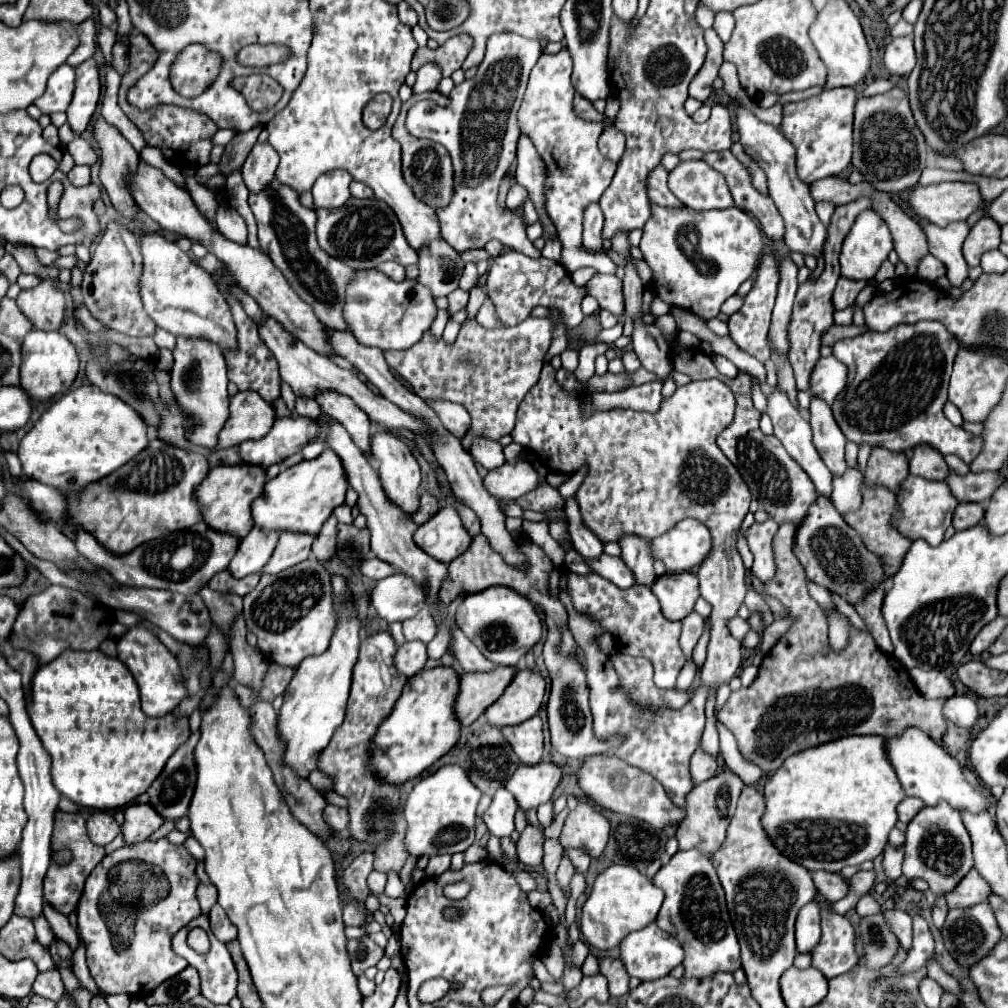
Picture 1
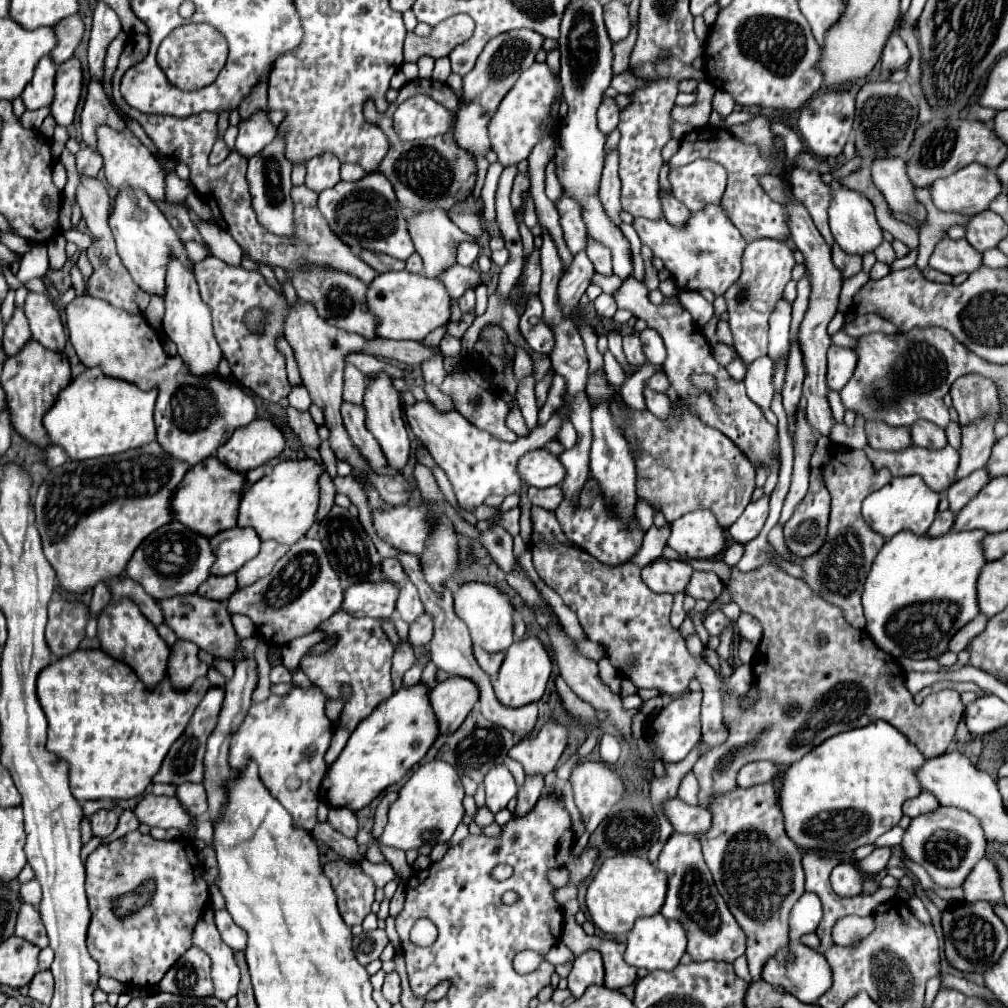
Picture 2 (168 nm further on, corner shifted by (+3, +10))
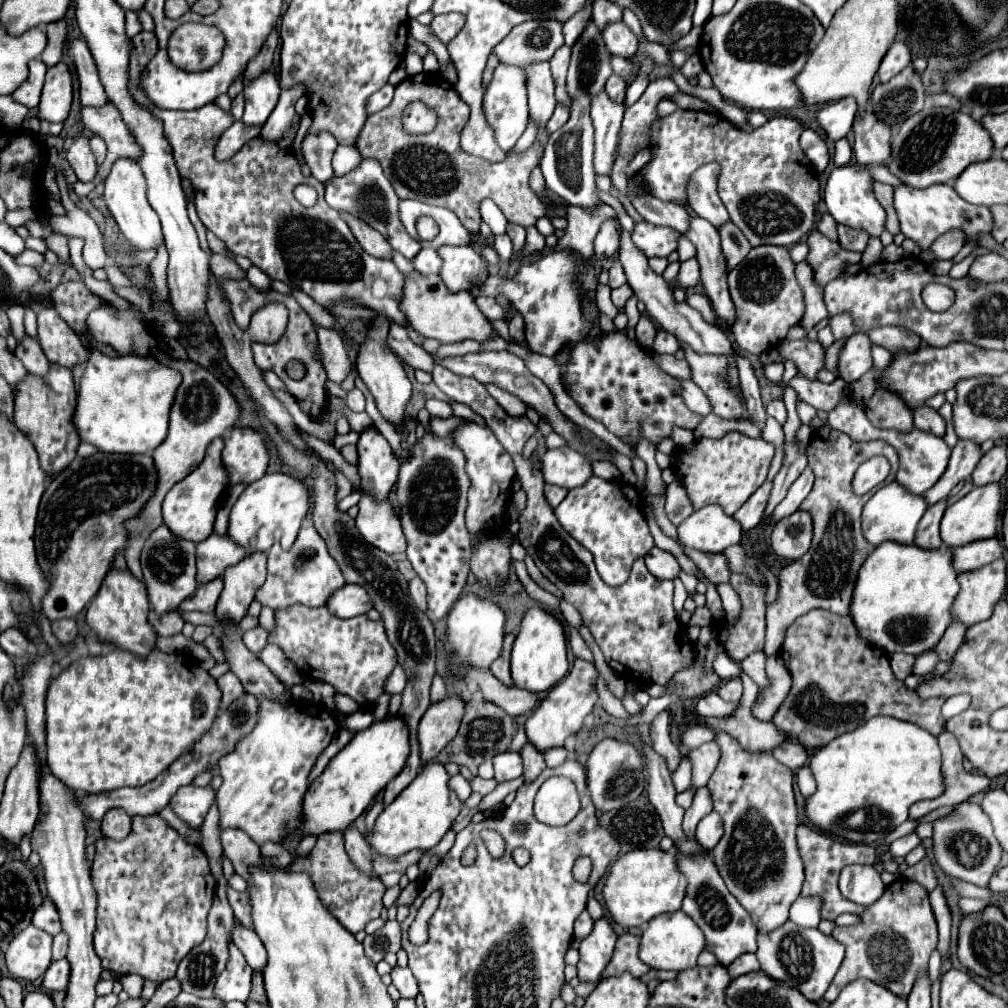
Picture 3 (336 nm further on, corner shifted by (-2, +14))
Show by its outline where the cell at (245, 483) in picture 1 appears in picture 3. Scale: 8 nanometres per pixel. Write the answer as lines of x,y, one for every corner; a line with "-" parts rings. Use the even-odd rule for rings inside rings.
221,440
211,442
211,448
207,448
207,456
195,472
191,472
187,478
177,482
163,500
163,522
185,540
203,542
213,534
215,524
215,504
221,496
221,492
229,486
229,476
225,472
225,466
221,462

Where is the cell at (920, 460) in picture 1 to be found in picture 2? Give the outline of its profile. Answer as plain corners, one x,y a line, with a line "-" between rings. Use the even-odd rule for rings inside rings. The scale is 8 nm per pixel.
918,420
912,424
912,442
916,446
932,448
932,450
944,448
948,444
944,430
938,428
936,424
930,424
928,420

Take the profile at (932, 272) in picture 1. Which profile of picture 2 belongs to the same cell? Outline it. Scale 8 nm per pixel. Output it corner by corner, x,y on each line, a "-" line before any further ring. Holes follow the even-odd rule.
944,238
936,244
928,264
944,274
960,274
960,272
970,274
982,266
982,254
976,252
964,238
962,240

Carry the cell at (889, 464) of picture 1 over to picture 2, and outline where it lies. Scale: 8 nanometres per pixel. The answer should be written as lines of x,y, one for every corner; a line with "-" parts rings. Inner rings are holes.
872,420
866,422
866,436
868,436
868,444
876,450
898,452
912,446
908,428
890,428
888,424
878,424

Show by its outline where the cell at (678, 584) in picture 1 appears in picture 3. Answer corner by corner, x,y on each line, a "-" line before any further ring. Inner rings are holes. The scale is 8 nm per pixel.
657,546
645,556
645,564
647,564
649,572
653,576
657,576
659,580
673,580
681,572
677,558
671,552
665,552
665,550
657,548

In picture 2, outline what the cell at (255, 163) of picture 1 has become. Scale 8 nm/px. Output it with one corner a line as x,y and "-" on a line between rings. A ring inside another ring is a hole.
268,110
256,112
254,116
250,116
250,120
240,120
236,152
242,154
244,158
252,158
266,144
270,144
274,136
276,136
276,126
270,122

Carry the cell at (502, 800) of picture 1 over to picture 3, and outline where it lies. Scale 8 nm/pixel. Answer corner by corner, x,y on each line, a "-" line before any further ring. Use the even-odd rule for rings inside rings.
505,752
495,756
493,760
493,768
495,768
495,780
497,782
505,782
505,780
515,780
523,774
523,764
521,764
521,756
515,752

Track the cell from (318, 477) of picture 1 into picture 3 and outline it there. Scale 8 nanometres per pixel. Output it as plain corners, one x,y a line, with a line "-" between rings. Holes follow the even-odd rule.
267,472
263,478
251,482
243,494
239,496
237,504
229,516
229,538
247,548
247,554
263,550
267,552
273,542
279,542
283,550
289,550
299,534
301,522
305,520
311,508
311,492
309,486
283,472

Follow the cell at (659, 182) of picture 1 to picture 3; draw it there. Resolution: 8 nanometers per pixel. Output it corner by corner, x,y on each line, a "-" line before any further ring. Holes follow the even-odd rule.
691,216
685,238
689,238
697,248
703,288
717,316
725,324
733,324
735,308
729,296
727,276
723,276
723,254
721,254
721,242
719,242
717,228
699,216

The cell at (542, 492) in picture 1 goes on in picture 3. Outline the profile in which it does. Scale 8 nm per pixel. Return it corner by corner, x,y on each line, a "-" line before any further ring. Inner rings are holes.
551,484
545,486
545,498
549,502
551,508
557,508
557,504
561,504
561,500
567,496
567,490
565,488
555,488

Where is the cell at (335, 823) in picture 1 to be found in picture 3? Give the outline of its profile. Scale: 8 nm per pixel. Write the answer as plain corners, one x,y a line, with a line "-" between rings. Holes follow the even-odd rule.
353,824
343,830
343,838
345,838
347,854
351,856
353,864
363,872
373,874
373,870
371,870
371,846
369,846
367,838

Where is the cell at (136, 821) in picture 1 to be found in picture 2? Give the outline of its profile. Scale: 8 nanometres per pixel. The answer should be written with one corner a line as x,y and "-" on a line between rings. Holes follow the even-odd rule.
148,794
134,808
136,818
148,826
160,828
178,828
186,838
194,838
192,816
184,810
176,796
154,796

